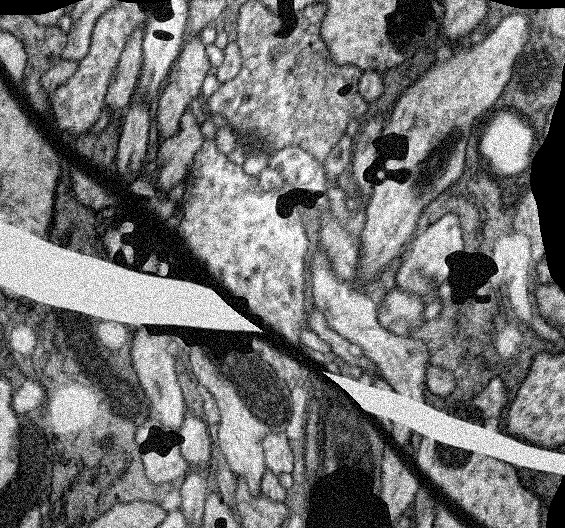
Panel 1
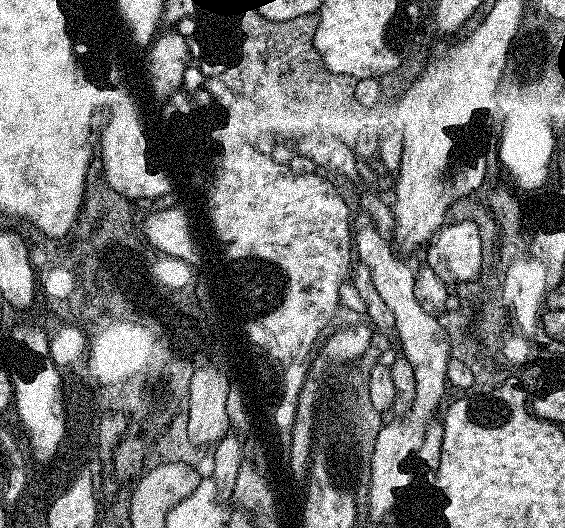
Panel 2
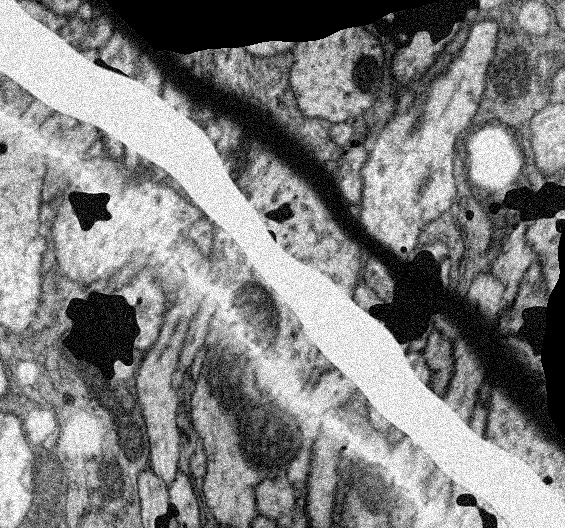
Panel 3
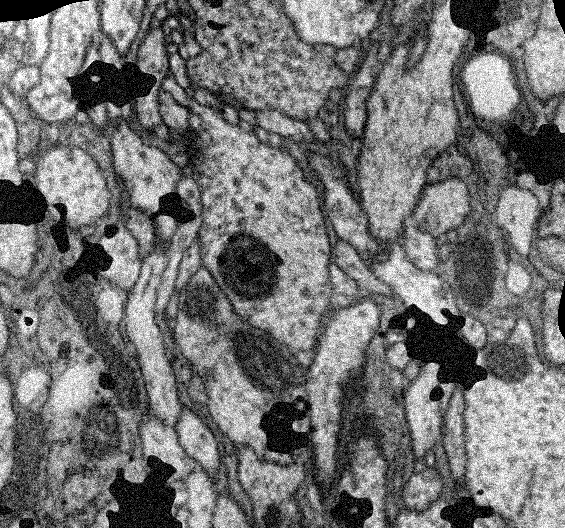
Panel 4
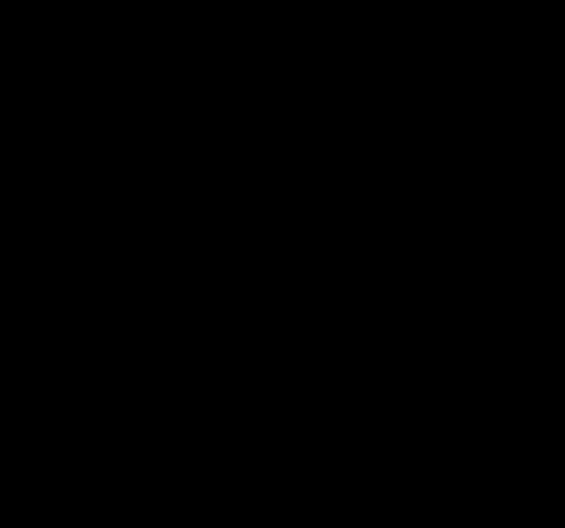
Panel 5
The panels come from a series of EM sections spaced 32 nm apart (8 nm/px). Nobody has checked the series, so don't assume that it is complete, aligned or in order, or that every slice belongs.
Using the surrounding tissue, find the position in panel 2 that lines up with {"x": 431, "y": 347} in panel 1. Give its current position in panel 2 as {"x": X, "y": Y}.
{"x": 451, "y": 339}

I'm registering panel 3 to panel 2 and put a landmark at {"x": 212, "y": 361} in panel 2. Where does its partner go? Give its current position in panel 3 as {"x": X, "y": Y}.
{"x": 149, "y": 463}

